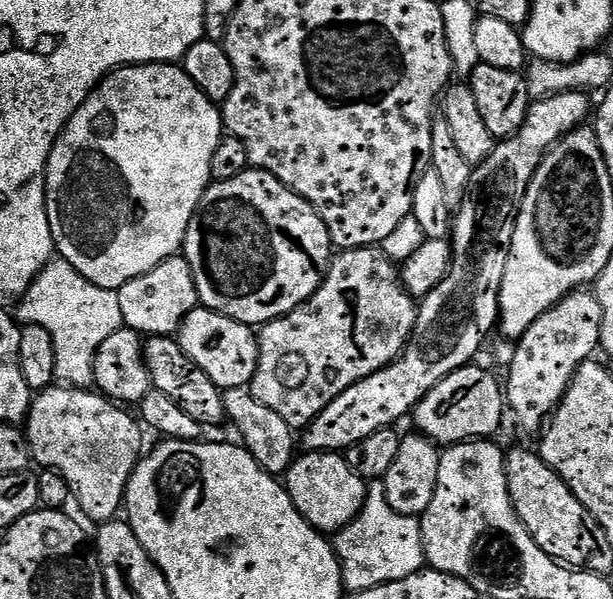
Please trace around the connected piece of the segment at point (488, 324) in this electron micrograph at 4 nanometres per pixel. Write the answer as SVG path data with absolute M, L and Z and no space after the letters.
M568 92L568 93L556 93L549 97L540 98L535 100L530 106L528 115L524 119L524 127L520 127L520 131L515 137L507 137L499 140L494 146L492 155L488 155L488 159L484 159L484 163L473 166L470 182L468 183L468 191L464 199L462 200L462 206L456 210L452 217L452 256L450 258L450 274L448 274L443 281L435 287L433 291L426 297L421 298L418 307L418 319L417 325L414 328L414 334L410 337L409 344L406 345L405 349L402 350L402 355L398 357L388 367L384 367L380 371L376 371L372 375L368 375L362 381L356 382L352 387L348 387L344 390L337 399L335 399L329 407L325 409L322 414L310 425L306 426L304 432L301 434L300 441L306 444L305 448L312 453L337 453L344 451L348 447L352 447L352 443L360 443L360 439L368 439L368 435L372 435L376 431L381 429L388 429L397 426L398 420L401 417L409 418L413 414L414 409L417 405L426 398L428 391L432 391L432 387L436 387L436 383L440 383L448 375L452 375L458 369L463 369L464 366L471 364L475 360L474 356L482 349L482 344L486 341L486 336L490 332L495 332L496 326L499 324L500 318L498 315L498 300L500 299L500 287L502 286L502 280L504 279L504 267L508 267L508 255L510 254L510 248L512 247L512 235L516 231L516 219L518 218L518 206L522 204L524 195L528 191L530 186L530 180L532 175L536 175L536 171L540 167L543 157L553 149L554 144L557 141L562 140L563 137L567 137L569 133L574 132L575 129L579 128L583 124L582 121L586 116L591 116L592 105L590 109L591 99L585 92Z

